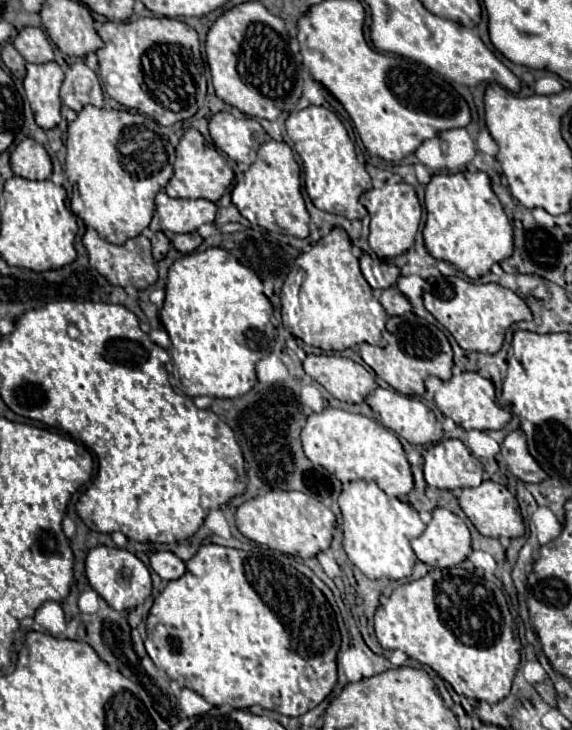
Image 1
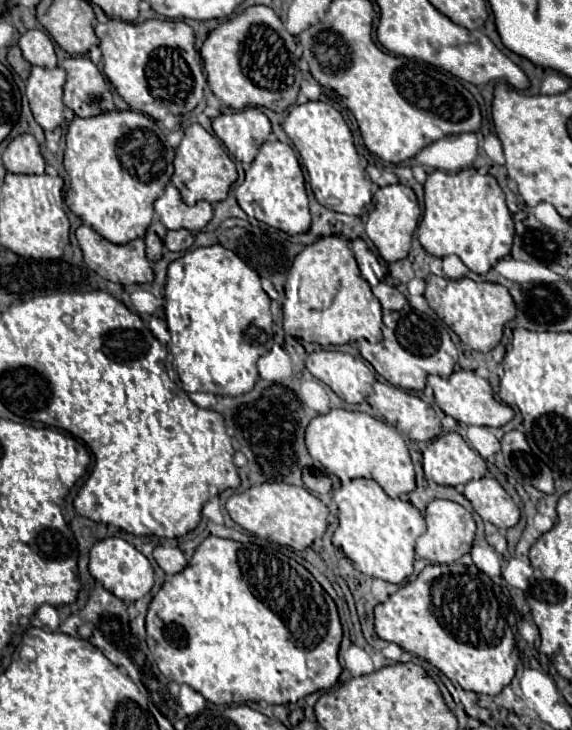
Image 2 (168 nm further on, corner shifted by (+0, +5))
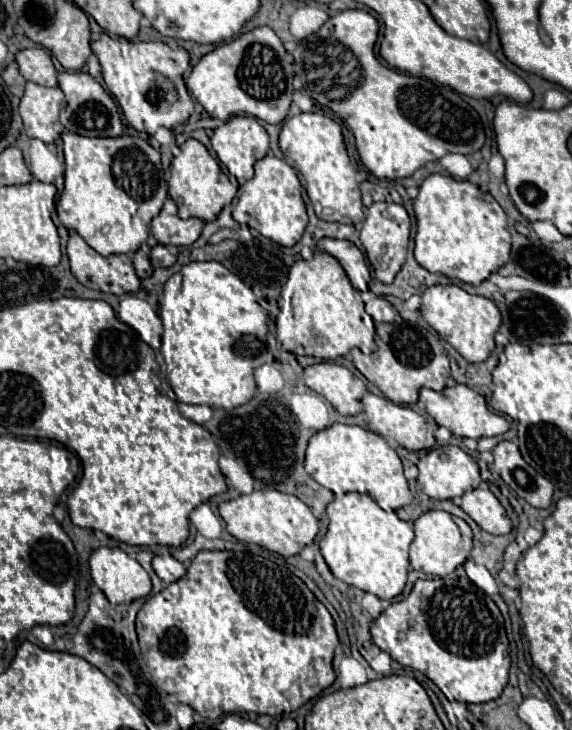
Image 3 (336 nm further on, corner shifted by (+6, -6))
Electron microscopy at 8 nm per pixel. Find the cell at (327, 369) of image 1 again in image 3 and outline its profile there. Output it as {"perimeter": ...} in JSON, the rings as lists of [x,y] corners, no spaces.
{"perimeter":[[[319,362],[302,368],[303,372],[298,373],[300,376],[296,375],[300,377],[298,381],[306,387],[313,388],[325,400],[329,400],[337,412],[349,416],[361,412],[361,398],[365,396],[367,386],[351,370],[333,362]]]}

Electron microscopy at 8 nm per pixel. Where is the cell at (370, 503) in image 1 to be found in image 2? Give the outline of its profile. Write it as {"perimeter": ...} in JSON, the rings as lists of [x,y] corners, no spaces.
{"perimeter":[[[353,479],[339,487],[333,495],[339,507],[339,527],[333,535],[333,545],[343,549],[343,553],[355,563],[355,567],[371,577],[379,577],[389,583],[403,583],[413,573],[415,541],[425,531],[425,519],[415,505],[401,499],[391,499],[379,483],[373,479]]]}

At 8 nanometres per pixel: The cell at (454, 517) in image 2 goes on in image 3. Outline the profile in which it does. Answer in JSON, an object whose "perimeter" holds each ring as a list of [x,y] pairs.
{"perimeter":[[[429,510],[415,520],[415,540],[409,548],[409,562],[413,570],[429,576],[447,576],[461,566],[473,548],[473,532],[470,526],[443,510]]]}

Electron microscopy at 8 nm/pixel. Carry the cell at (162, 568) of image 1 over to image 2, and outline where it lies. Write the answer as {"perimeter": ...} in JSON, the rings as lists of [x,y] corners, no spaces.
{"perimeter":[[[162,539],[155,547],[153,557],[165,573],[179,573],[187,567],[187,559],[174,541]]]}

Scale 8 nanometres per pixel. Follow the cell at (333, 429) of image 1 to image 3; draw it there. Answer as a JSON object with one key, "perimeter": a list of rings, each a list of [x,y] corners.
{"perimeter":[[[333,424],[317,432],[307,446],[305,472],[333,492],[369,494],[387,512],[395,512],[413,502],[397,452],[379,434],[359,426]]]}

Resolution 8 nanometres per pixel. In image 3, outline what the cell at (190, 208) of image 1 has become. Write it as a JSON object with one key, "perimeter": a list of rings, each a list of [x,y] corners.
{"perimeter":[[[171,198],[165,200],[163,210],[159,212],[159,216],[153,218],[151,222],[151,232],[157,238],[159,244],[173,244],[173,246],[191,246],[203,230],[203,220],[199,218],[189,218],[189,220],[181,220],[177,216],[177,206]]]}

